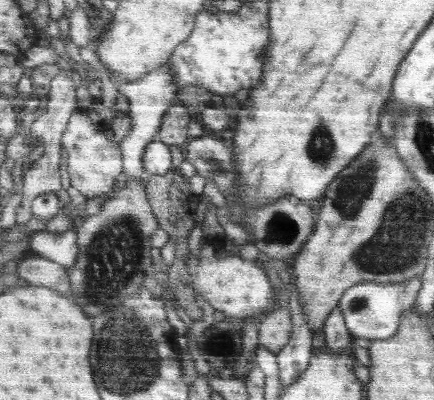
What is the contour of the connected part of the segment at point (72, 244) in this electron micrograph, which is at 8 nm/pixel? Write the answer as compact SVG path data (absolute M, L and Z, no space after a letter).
M78 229L67 230L60 234L45 230L33 239L33 251L70 267L79 259L78 240Z

